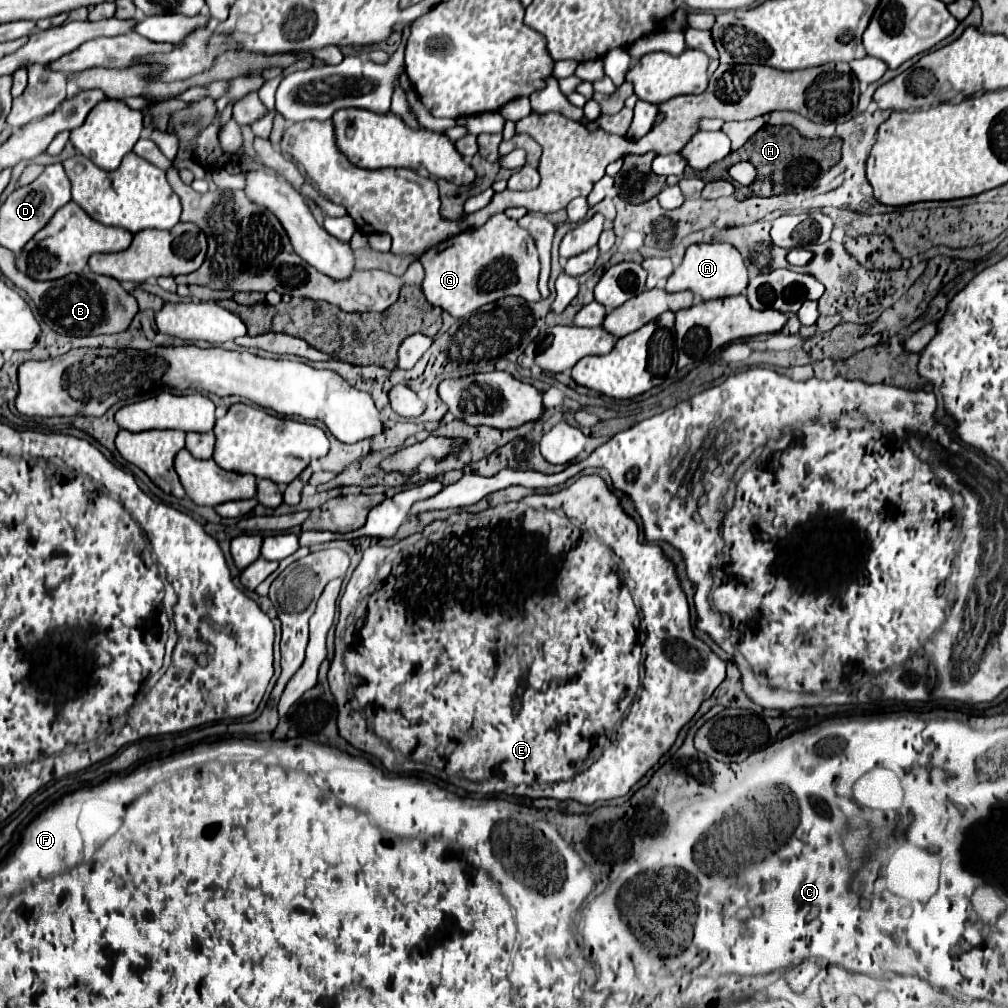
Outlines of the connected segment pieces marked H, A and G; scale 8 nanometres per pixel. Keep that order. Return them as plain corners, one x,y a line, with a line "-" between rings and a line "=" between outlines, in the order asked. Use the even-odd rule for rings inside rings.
764,125
760,127
748,141
744,147
740,147
738,151
728,153
728,157
724,157
722,161
710,165
704,171
694,171
694,177
702,179
702,181
714,181
714,179
726,179
732,181
728,175
728,169
732,167
732,163
738,161
750,161
758,175
754,179
752,185
744,187
736,181
732,181
732,185
736,187
736,199
746,199
746,197
772,197
772,195
780,195
780,193
796,193
800,191
804,185
812,185
822,173
826,173
830,167
834,167
834,163
840,159
840,145
842,141
838,137
832,139
804,139
794,127
790,125
-
794,157
812,157
812,171
806,173
804,163
798,163
798,159
-
800,167
800,169
798,169
=
700,243
700,245
690,245
686,249
686,255
680,263
678,269
668,277
666,281
666,291
676,293
676,291
694,291
694,295
700,295
702,299
720,299
720,297
730,297
744,293
748,285
748,271
744,265
742,255
734,245
728,243
=
496,213
472,233
462,233
438,243
420,257
420,263
426,269
422,283
426,299
432,305
448,311
452,317
464,317
466,313
508,295
518,295
526,301
540,299
540,261
534,239
504,213

